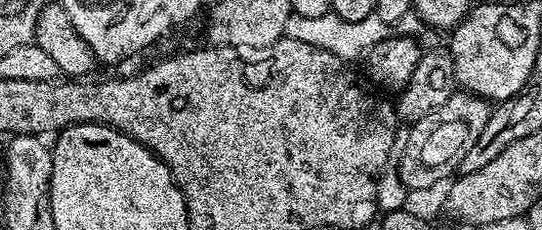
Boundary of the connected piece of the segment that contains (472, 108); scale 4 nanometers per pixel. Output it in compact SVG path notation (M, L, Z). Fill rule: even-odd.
M456 93L441 105L441 109L433 109L433 113L410 124L408 131L411 132L399 159L400 181L411 191L427 191L442 179L450 180L458 172L465 153L477 145L477 137L481 137L481 129L485 129L492 110L492 104L480 95Z

